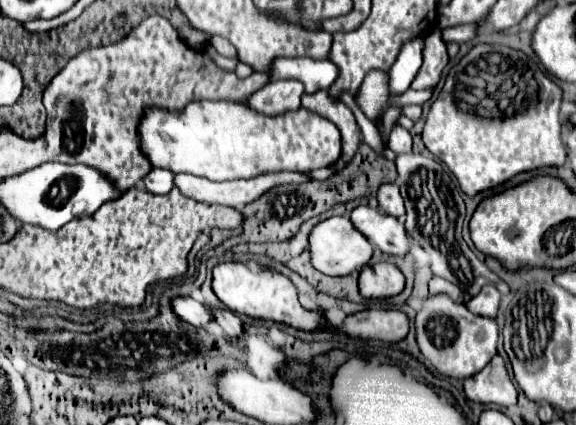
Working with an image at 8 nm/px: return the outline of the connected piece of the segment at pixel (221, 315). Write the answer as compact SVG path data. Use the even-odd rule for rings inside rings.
M212 309L212 315L214 315L214 321L224 329L226 335L230 335L230 337L240 337L242 335L242 323L232 311Z

